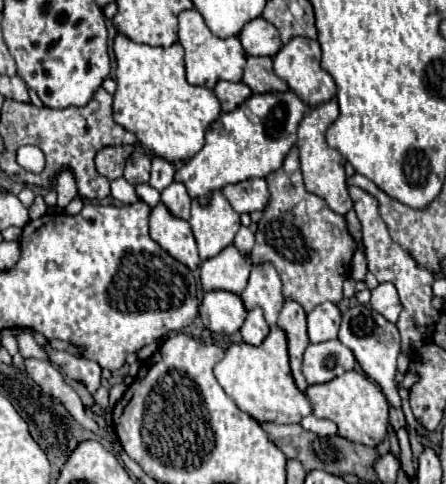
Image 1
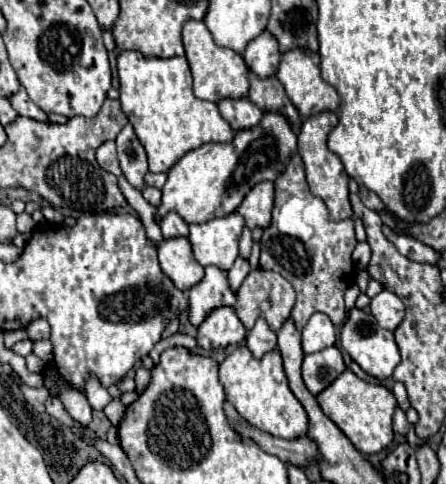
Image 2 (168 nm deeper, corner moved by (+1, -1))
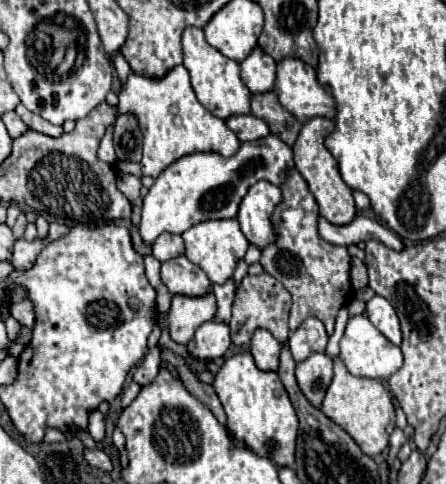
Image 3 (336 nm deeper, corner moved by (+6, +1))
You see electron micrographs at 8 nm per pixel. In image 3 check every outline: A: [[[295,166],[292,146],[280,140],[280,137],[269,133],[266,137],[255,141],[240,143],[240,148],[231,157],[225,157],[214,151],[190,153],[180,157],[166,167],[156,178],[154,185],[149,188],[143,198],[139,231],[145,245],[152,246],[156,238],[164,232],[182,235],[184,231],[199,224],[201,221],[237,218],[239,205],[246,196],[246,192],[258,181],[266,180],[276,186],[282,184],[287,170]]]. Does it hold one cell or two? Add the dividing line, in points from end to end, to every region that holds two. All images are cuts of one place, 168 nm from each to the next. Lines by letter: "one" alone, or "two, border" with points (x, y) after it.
A: one

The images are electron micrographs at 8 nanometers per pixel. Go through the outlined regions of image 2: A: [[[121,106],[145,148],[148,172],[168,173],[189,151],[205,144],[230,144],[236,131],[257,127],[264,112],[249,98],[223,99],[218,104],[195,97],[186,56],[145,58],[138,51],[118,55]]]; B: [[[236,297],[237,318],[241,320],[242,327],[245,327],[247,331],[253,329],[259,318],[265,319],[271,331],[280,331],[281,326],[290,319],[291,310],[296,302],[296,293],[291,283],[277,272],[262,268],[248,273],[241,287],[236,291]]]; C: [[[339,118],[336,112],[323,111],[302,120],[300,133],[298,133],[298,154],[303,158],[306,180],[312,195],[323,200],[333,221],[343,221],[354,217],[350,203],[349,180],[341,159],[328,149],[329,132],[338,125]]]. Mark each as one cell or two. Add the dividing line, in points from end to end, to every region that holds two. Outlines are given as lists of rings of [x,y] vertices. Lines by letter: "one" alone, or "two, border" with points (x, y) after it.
A: two, border (218, 104), (218, 111), (234, 132)
B: one
C: one

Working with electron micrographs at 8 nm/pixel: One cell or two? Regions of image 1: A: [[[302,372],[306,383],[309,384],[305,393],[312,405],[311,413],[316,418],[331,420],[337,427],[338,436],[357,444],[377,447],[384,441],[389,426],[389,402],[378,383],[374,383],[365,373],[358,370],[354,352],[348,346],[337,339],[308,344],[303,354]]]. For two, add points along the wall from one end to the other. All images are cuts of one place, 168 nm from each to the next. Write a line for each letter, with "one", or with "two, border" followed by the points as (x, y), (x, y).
A: two, border (357, 368), (349, 369), (328, 381), (309, 385)

